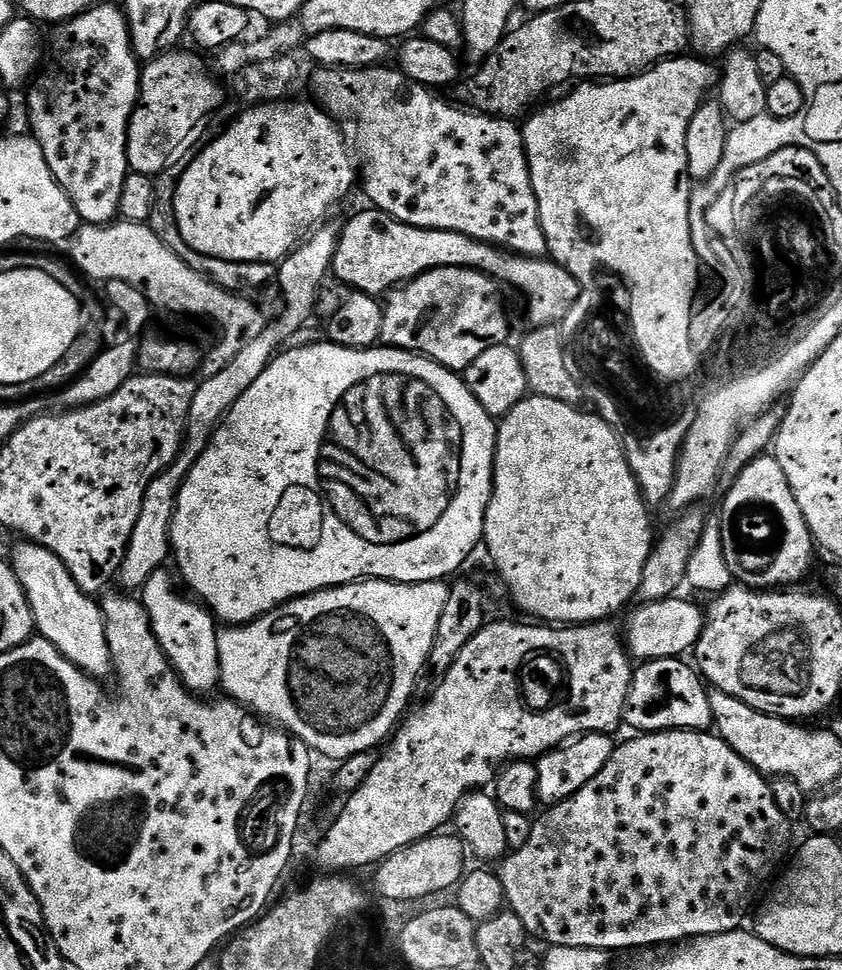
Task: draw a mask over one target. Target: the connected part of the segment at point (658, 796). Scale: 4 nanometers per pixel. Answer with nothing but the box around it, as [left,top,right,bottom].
[498,730,793,954]

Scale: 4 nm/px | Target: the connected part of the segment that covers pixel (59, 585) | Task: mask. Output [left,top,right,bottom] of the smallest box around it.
[10,542,113,682]

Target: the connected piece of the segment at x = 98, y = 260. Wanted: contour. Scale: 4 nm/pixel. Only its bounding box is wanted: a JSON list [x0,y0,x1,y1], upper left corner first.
[71,224,252,376]

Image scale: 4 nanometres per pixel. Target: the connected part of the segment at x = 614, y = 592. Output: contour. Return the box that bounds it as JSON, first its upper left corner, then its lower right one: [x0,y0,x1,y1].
[482,394,654,626]

